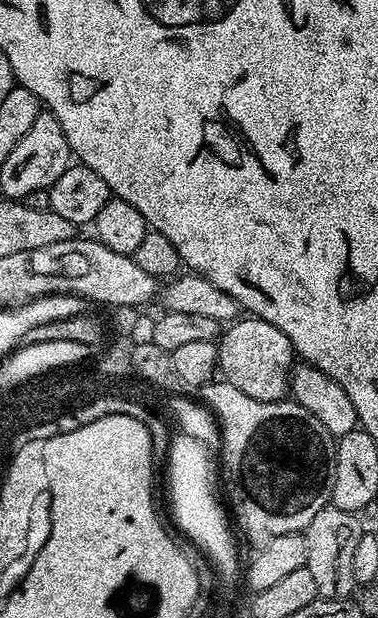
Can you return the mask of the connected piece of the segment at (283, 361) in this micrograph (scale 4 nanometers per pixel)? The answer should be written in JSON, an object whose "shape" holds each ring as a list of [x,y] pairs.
{"shape":[[[238,318],[221,333],[217,341],[218,366],[221,375],[236,390],[248,394],[248,398],[256,398],[260,402],[287,399],[290,387],[290,374],[296,363],[294,347],[290,340],[272,322],[264,322],[257,318]]]}

